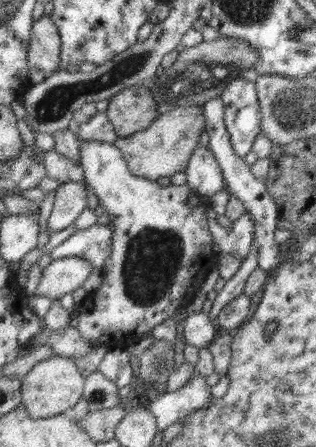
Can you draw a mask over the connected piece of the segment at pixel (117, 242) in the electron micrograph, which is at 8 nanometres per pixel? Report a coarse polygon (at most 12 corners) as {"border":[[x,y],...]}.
{"border":[[80,139],[109,214],[84,340],[127,348],[218,265],[208,201]]}

